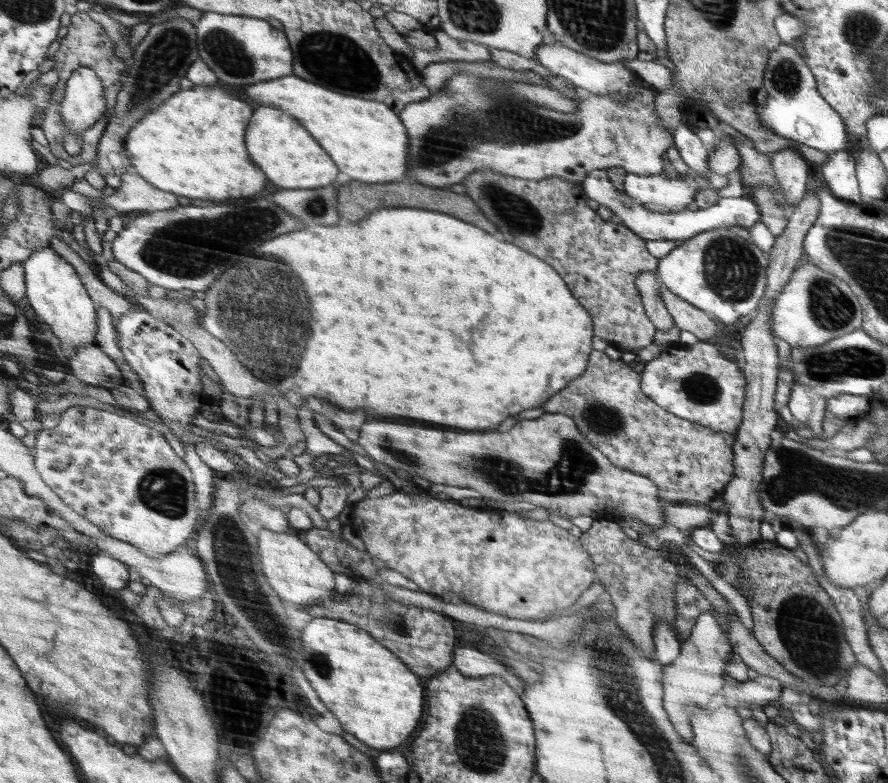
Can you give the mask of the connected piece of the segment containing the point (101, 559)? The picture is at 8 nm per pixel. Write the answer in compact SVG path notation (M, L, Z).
M106 551L92 556L91 568L101 578L103 584L111 590L120 590L121 592L130 586L131 566Z

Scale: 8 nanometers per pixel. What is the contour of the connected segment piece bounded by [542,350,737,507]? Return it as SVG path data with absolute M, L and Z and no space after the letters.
M594 350L590 354L589 367L568 386L545 403L545 413L562 413L571 416L579 431L618 468L640 473L658 484L662 506L672 506L678 502L692 500L709 503L718 498L734 476L734 444L737 430L714 432L701 424L674 416L648 399L641 391L641 374L633 372L626 363L611 360L605 352Z

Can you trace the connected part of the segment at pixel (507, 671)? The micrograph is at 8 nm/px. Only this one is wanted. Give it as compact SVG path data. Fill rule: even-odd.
M472 646L458 648L454 655L454 667L470 678L501 676L518 692L523 692L526 686L522 679L516 677L511 667Z

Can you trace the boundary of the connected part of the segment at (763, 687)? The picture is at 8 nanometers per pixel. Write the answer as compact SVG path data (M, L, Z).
M758 675L754 680L725 686L720 703L747 713L752 705L768 708L768 703L779 700L783 684L775 678Z

